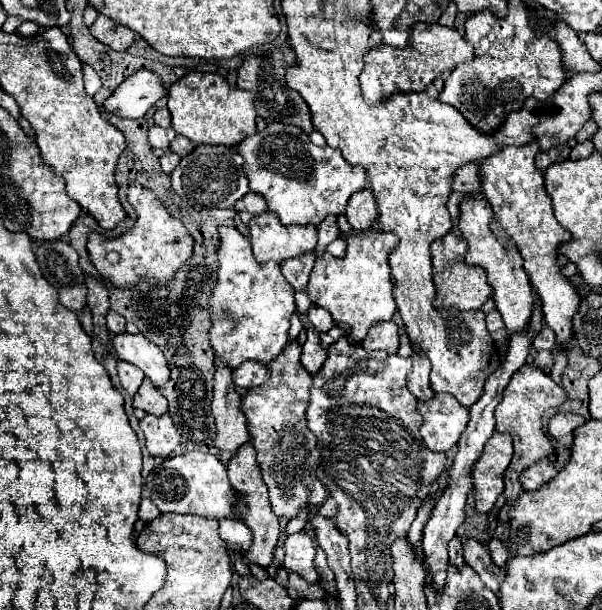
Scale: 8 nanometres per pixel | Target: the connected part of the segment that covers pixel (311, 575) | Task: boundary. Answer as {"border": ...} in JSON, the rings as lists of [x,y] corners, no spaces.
{"border":[[[303,530],[289,535],[287,539],[294,539],[294,544],[288,545],[289,547],[294,546],[294,550],[289,548],[286,552],[284,557],[284,568],[286,568],[286,570],[292,570],[292,572],[300,574],[302,578],[306,578],[308,582],[316,584],[316,582],[318,582],[318,572],[314,570],[314,554],[316,554],[316,544],[314,544],[314,540]]]}

